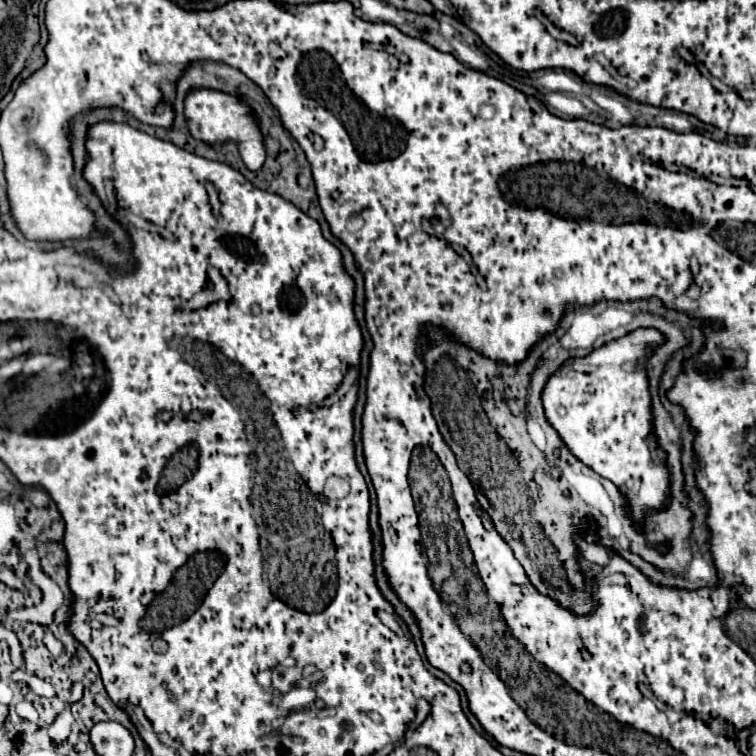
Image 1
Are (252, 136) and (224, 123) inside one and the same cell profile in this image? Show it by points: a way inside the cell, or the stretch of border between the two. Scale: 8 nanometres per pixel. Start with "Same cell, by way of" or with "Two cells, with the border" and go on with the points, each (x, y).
Same cell, by way of (239, 129)

